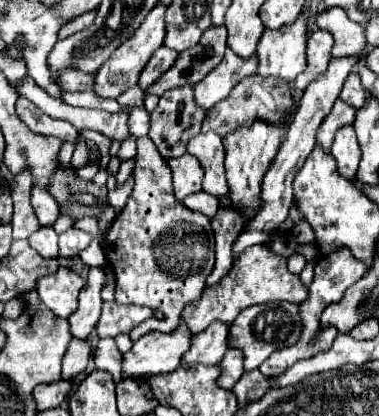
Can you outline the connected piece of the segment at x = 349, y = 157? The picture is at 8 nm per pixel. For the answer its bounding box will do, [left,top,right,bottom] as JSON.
[330,125,362,179]

